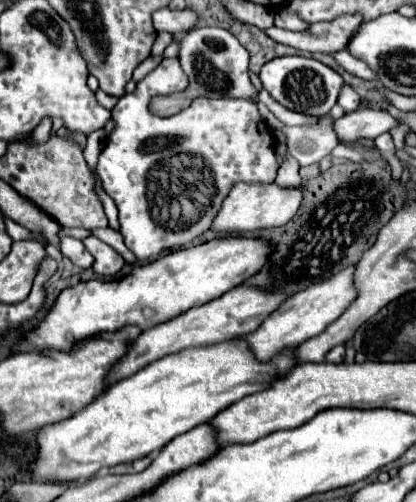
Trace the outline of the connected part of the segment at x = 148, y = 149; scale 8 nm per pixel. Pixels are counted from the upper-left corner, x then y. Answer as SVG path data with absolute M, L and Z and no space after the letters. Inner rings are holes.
M176 58L162 60L144 80L136 84L134 92L122 96L118 104L112 108L112 118L116 122L116 128L106 140L104 150L100 152L96 172L102 180L106 194L118 206L120 234L124 236L124 244L140 260L156 258L164 250L178 248L182 244L192 242L196 236L204 234L210 228L214 214L218 214L230 188L236 182L272 184L280 166L274 152L276 138L274 134L270 134L268 124L266 126L256 104L252 102L242 102L234 98L218 98L218 100L194 98L186 110L168 118L154 116L148 110L152 96L180 92L186 86L188 78L180 62ZM178 154L192 154L192 156L182 156L182 164L168 164L170 158Z

